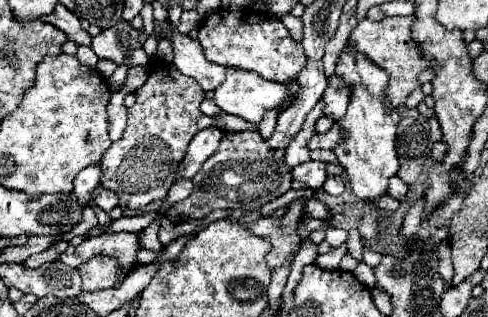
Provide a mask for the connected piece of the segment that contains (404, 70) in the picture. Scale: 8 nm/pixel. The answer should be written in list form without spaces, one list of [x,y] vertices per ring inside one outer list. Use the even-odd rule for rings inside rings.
[[[414,16],[384,18],[384,20],[378,20],[378,22],[364,18],[364,20],[358,22],[358,26],[350,34],[350,42],[354,42],[360,48],[360,52],[364,52],[374,64],[378,64],[380,68],[384,68],[390,74],[390,82],[388,82],[386,94],[388,94],[388,98],[390,98],[390,102],[394,106],[404,104],[408,94],[414,88],[420,88],[416,76],[418,76],[418,72],[428,68],[428,62],[420,58],[420,50],[410,38],[412,20],[414,20]]]

